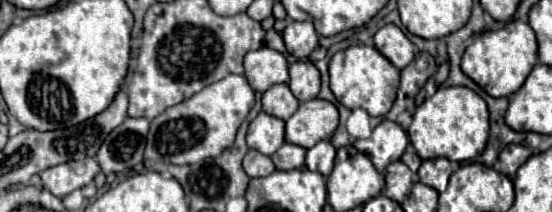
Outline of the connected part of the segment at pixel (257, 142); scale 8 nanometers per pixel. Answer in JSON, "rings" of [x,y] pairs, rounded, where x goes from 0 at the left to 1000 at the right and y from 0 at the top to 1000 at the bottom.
{"rings":[[[469,528],[466,557],[451,585],[447,689],[491,736],[498,708],[509,698],[509,679],[516,679],[516,575],[491,538]]]}

